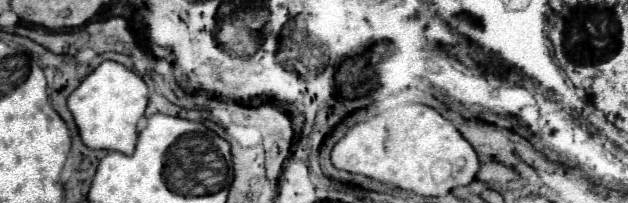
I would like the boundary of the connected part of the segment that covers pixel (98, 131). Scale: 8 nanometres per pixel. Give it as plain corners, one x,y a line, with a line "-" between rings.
106,60
90,72
80,86
68,96
68,110
74,116
80,138
88,148
116,150
132,154
136,146
136,124
144,116
148,104
148,86
126,66

